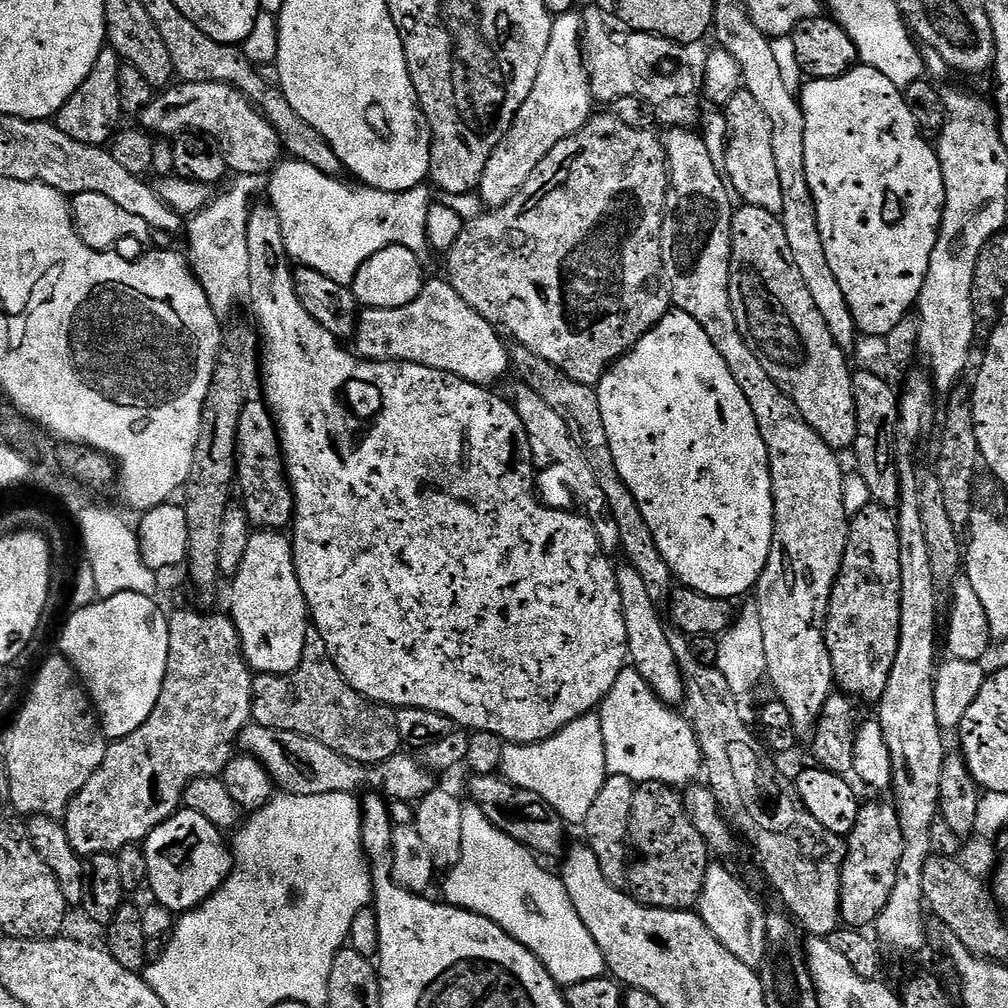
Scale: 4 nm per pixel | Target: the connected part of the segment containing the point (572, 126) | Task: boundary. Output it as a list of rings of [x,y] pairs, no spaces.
[[[579,11],[561,12],[553,19],[550,30],[550,46],[542,57],[542,70],[538,70],[538,82],[530,90],[530,98],[518,110],[510,130],[502,142],[490,154],[480,179],[478,195],[485,207],[500,208],[525,185],[527,178],[537,168],[542,158],[568,136],[582,130],[593,115],[592,84],[584,68],[584,52],[580,49],[582,16]]]

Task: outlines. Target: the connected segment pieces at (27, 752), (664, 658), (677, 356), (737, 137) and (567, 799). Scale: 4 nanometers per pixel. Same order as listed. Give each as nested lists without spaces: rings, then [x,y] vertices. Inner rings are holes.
[[[55,654],[36,672],[36,677],[32,680],[32,689],[28,692],[28,697],[24,700],[24,705],[15,713],[16,721],[12,724],[12,729],[4,736],[4,768],[3,771],[8,777],[8,798],[13,809],[17,808],[24,818],[30,816],[50,816],[53,818],[63,817],[64,811],[67,810],[68,804],[82,790],[82,786],[86,786],[86,782],[90,782],[90,778],[94,774],[94,770],[98,770],[98,766],[102,766],[104,755],[108,752],[108,744],[106,737],[100,727],[97,713],[94,711],[94,705],[85,689],[82,687],[81,681],[78,679],[78,673],[63,655]]]
[[[627,562],[621,563],[621,565],[616,568],[616,581],[618,582],[618,598],[622,598],[622,618],[626,622],[628,660],[631,667],[635,668],[637,674],[652,687],[654,694],[663,704],[669,706],[683,705],[684,676],[680,672],[678,658],[674,658],[674,646],[670,646],[669,629],[667,627],[664,628],[664,624],[666,625],[665,617],[660,612],[661,609],[654,602],[654,598],[650,598],[650,593],[646,591],[646,582],[642,582],[638,570],[634,570],[634,566]]]
[[[670,310],[648,331],[631,350],[624,353],[611,368],[605,372],[599,384],[595,385],[598,394],[598,406],[602,406],[602,422],[606,426],[606,438],[610,446],[610,454],[614,458],[614,466],[622,478],[622,482],[634,494],[634,502],[638,502],[638,510],[650,526],[650,534],[654,534],[654,542],[666,558],[673,577],[683,587],[692,588],[714,598],[735,601],[736,596],[744,596],[755,589],[760,581],[762,570],[770,558],[770,546],[774,538],[774,494],[772,493],[772,475],[768,465],[766,442],[762,442],[762,434],[758,430],[758,422],[754,418],[754,410],[750,410],[750,402],[746,402],[746,394],[742,394],[738,382],[734,382],[734,374],[730,374],[730,366],[714,350],[714,342],[690,314],[679,310]]]
[[[742,90],[726,105],[726,112],[728,112],[728,124],[726,123],[723,155],[726,168],[723,175],[741,196],[744,204],[779,214],[782,210],[782,185],[778,182],[778,165],[774,162],[770,126],[762,106],[758,106],[752,95]]]
[[[599,715],[578,716],[570,726],[537,744],[505,743],[500,772],[514,786],[530,790],[554,806],[565,825],[583,825],[590,806],[594,806],[594,798],[598,798],[598,790],[602,790],[609,777]]]

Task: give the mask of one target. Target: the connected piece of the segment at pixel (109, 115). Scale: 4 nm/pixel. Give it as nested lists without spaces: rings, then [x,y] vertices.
[[[106,46],[100,51],[98,62],[94,62],[94,70],[90,70],[86,82],[82,82],[82,86],[74,90],[72,97],[54,117],[54,124],[62,133],[72,138],[74,142],[90,145],[104,146],[113,139],[117,131],[116,123],[122,119],[118,98],[118,74],[121,67],[120,56],[113,48]]]

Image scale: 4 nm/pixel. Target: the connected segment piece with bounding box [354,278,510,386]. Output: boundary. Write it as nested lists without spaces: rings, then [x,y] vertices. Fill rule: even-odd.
[[[429,279],[414,302],[397,308],[364,308],[359,313],[354,335],[355,355],[365,360],[401,360],[418,366],[430,366],[454,374],[472,384],[491,385],[491,380],[510,372],[510,348],[503,344],[501,333],[463,300],[447,279]]]

